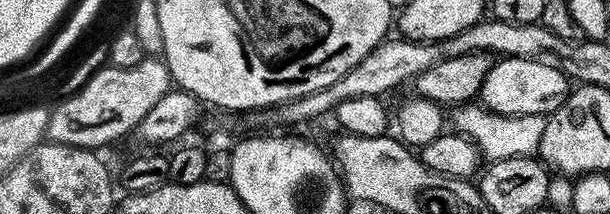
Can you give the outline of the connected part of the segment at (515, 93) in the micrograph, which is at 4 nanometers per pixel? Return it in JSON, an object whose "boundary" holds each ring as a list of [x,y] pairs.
{"boundary":[[[500,57],[486,73],[478,99],[487,110],[496,115],[543,115],[557,111],[568,98],[570,80],[556,67],[541,63],[539,59],[509,59]]]}

